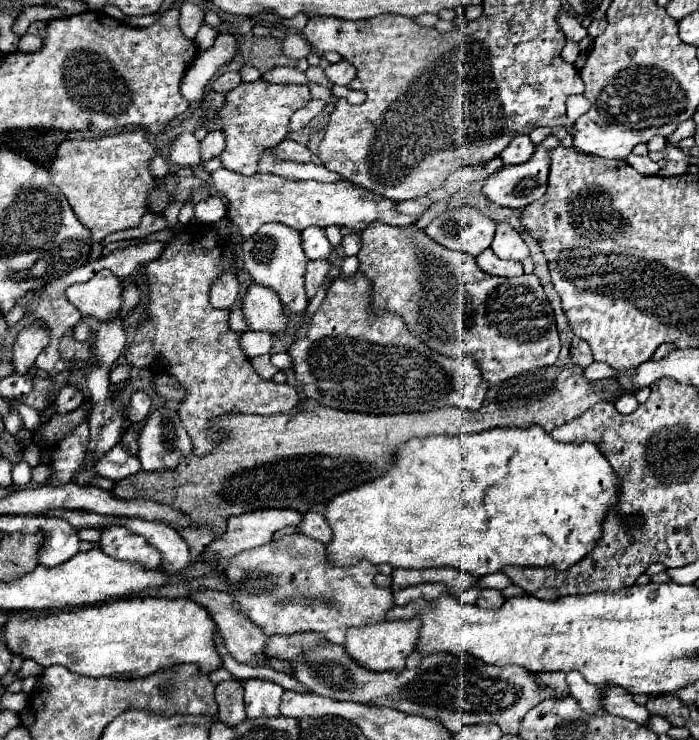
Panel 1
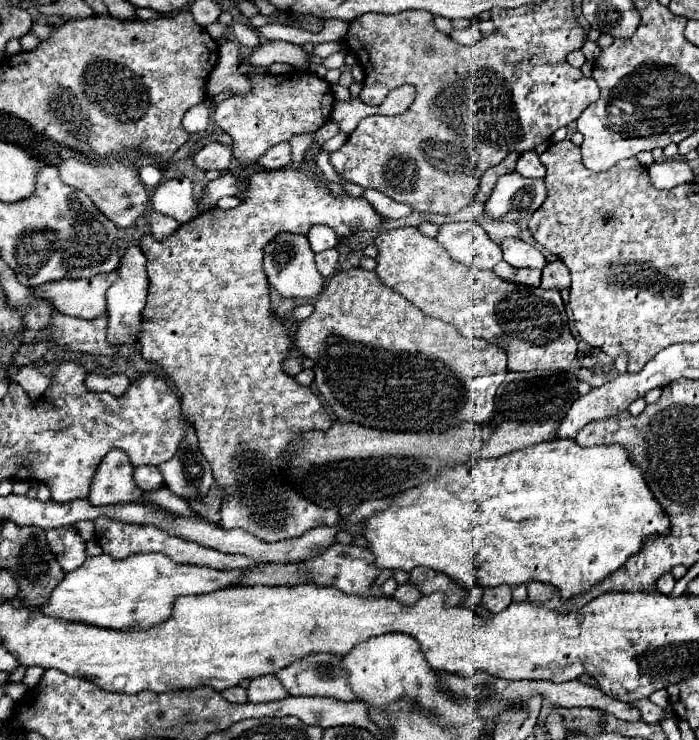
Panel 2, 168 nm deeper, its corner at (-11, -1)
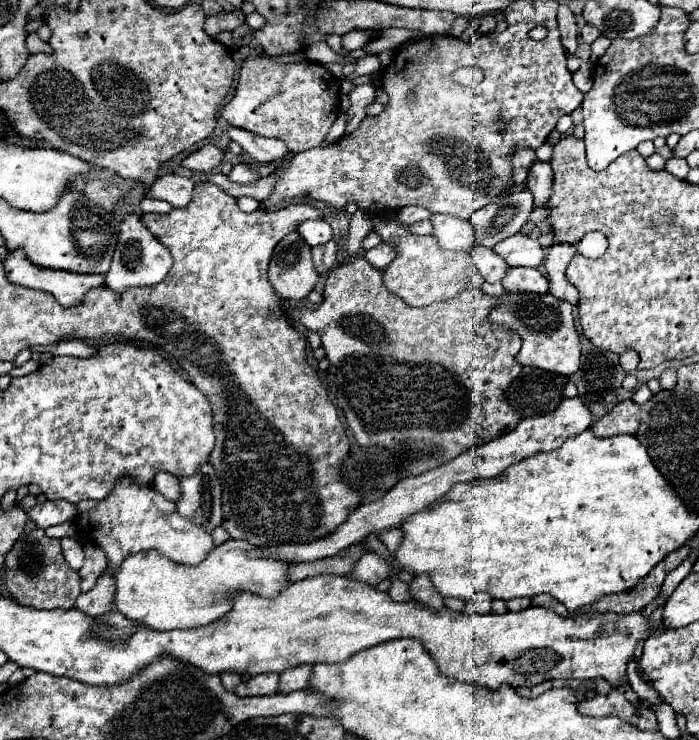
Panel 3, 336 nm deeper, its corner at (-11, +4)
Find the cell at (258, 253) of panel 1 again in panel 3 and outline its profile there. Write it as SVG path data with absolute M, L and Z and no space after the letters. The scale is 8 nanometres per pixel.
M295 231L283 237L269 263L269 281L275 293L283 299L303 299L313 291L317 277L311 261L311 247L301 235Z

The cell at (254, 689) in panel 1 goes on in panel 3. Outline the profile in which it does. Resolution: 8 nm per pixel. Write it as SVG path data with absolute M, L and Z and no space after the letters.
M261 673L251 677L247 683L241 683L235 693L241 697L253 695L273 695L279 689L279 675L277 673Z

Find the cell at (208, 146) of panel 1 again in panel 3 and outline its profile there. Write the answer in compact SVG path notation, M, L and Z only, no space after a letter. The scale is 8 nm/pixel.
M203 145L201 149L197 149L195 153L191 153L183 159L183 167L193 169L193 171L211 171L221 161L223 161L221 149L217 149L215 145Z

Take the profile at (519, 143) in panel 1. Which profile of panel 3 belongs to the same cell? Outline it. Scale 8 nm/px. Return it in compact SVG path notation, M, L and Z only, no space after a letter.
M535 161L529 169L529 175L527 175L527 187L531 189L533 197L535 197L535 207L543 207L547 197L551 195L551 179L553 179L553 171L551 171L551 165L549 163L543 163L543 161Z

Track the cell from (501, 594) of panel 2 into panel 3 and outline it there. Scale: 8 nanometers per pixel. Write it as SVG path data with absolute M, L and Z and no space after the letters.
M485 597L483 601L467 601L467 613L489 613L491 611L491 597Z

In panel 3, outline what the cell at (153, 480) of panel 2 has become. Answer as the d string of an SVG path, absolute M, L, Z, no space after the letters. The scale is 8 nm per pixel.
M159 471L155 477L153 477L153 487L167 499L175 501L179 499L179 481L175 475L171 473L165 473L165 471Z

